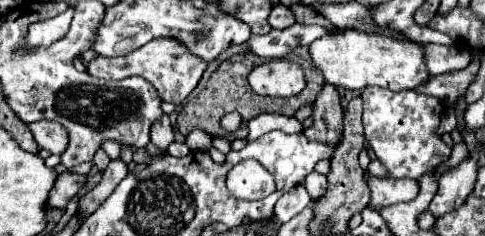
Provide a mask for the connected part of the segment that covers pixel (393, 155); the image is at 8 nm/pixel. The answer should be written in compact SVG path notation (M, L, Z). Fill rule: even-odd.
M367 87L362 91L362 99L366 141L390 177L420 179L450 157L452 149L438 135L438 125L444 113L442 99L418 95L416 91L394 93L380 87Z

